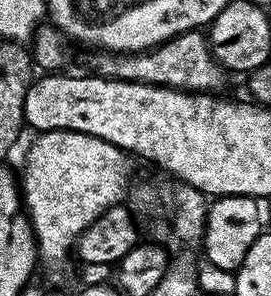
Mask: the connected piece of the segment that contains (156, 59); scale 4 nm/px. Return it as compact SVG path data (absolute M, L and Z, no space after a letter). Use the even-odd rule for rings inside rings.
M202 30L177 34L162 46L135 53L133 56L98 56L93 73L99 78L115 78L125 82L139 82L153 86L171 86L174 90L218 92L228 78L227 71L210 55L210 43Z

